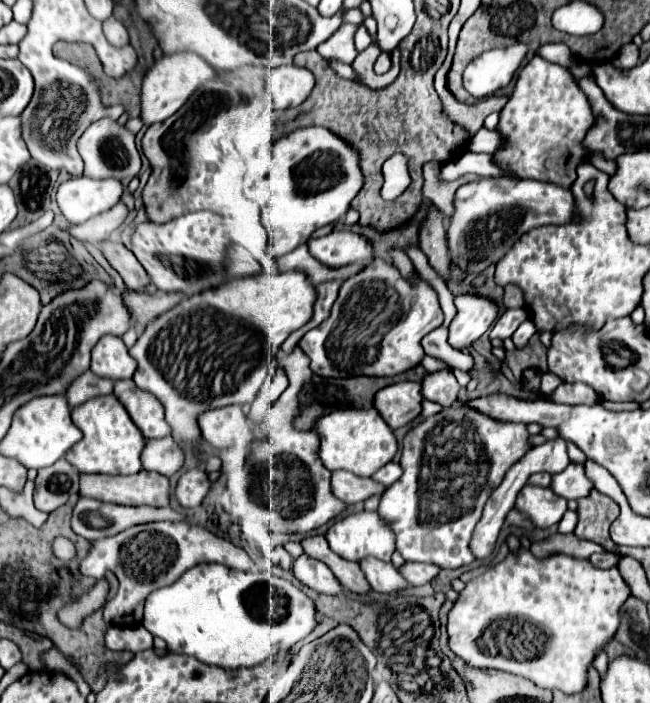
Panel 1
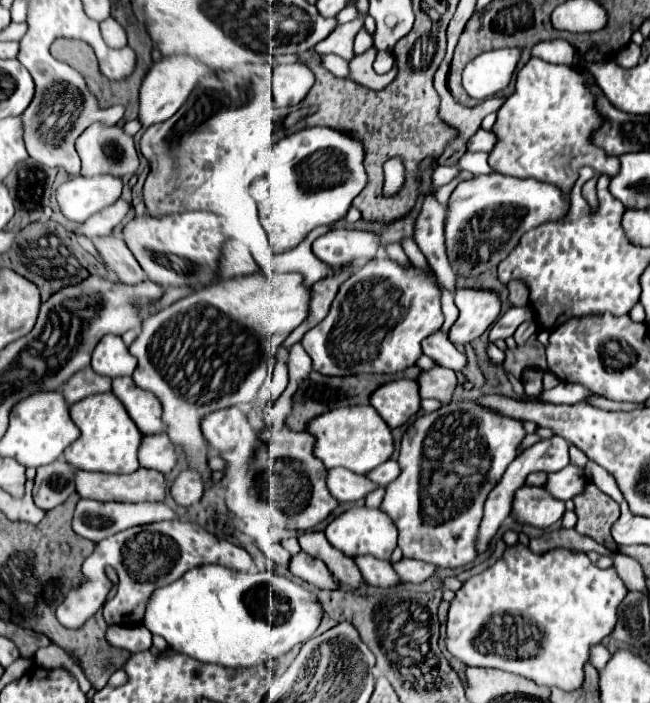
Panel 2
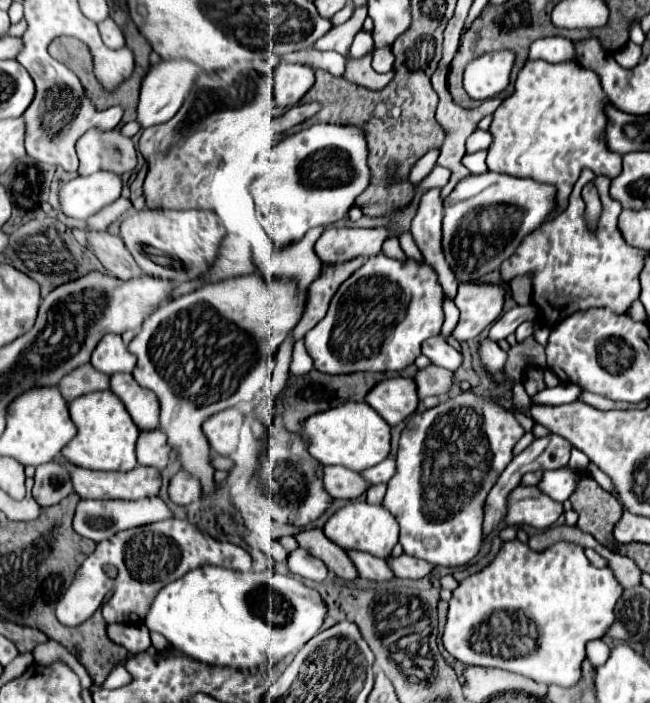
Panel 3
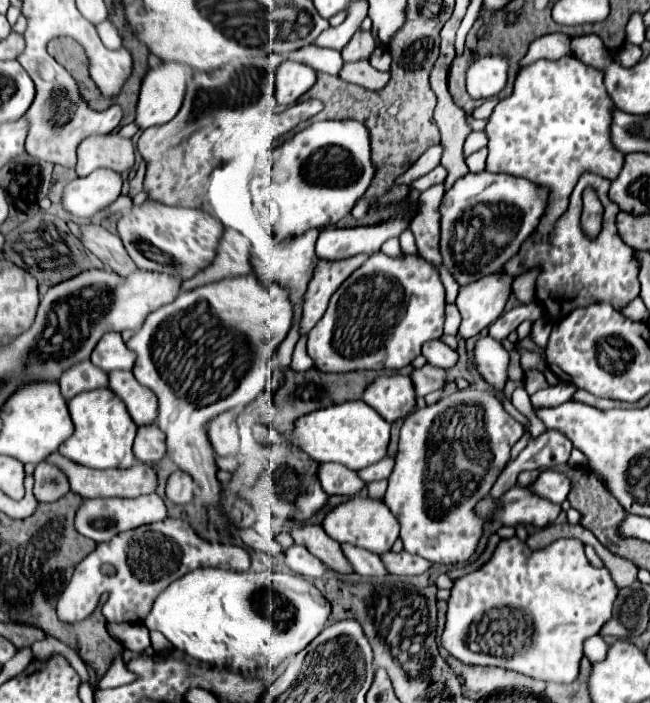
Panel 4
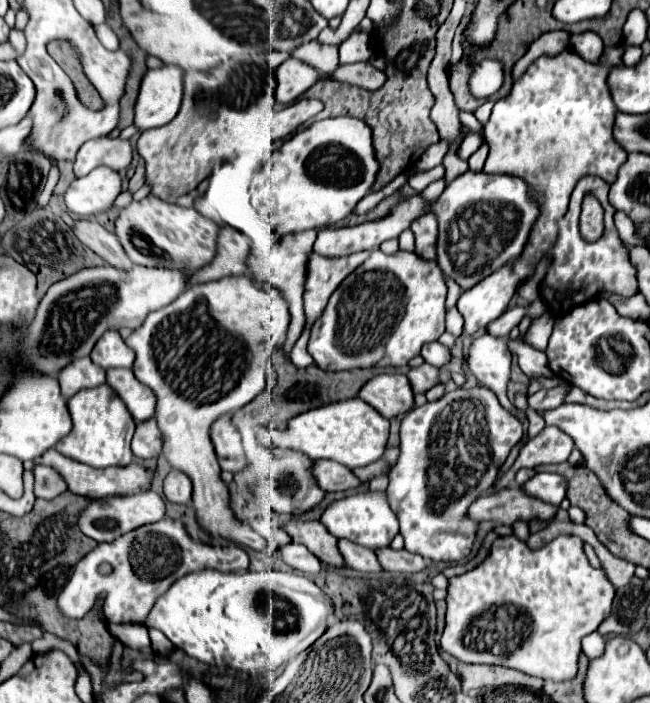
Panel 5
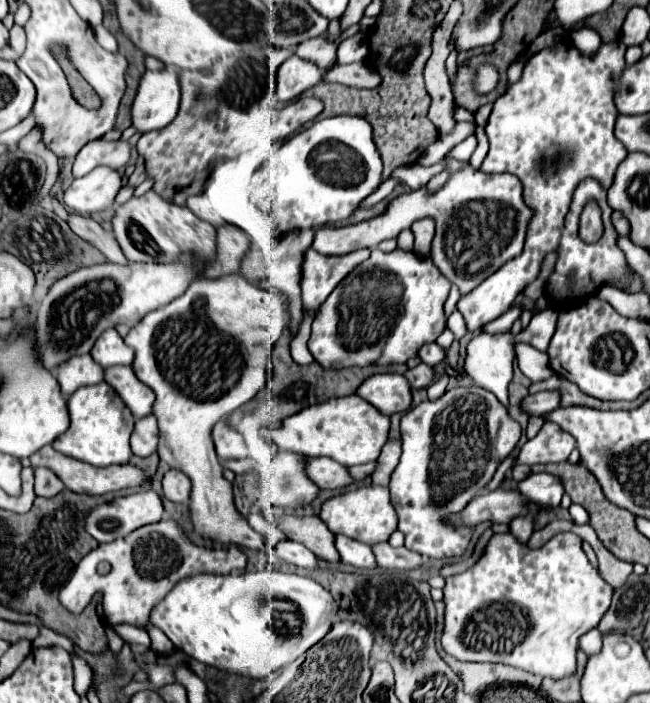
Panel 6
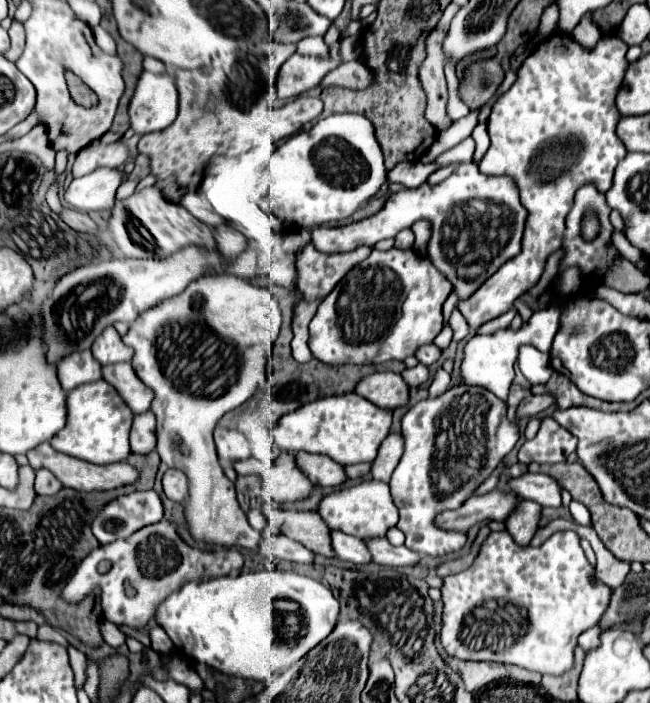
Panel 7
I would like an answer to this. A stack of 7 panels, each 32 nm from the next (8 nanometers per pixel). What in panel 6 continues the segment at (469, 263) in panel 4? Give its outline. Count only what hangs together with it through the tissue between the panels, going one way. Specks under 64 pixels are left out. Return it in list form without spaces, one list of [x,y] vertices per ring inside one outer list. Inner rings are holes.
[[[466,166],[434,196],[422,188],[398,196],[378,218],[344,228],[318,228],[312,248],[326,256],[350,254],[360,248],[374,250],[382,240],[396,238],[402,230],[410,228],[414,220],[432,216],[436,220],[436,236],[432,242],[431,259],[440,272],[460,288],[460,294],[468,294],[486,280],[486,276],[522,254],[526,230],[534,216],[534,210],[524,202],[522,192],[522,182],[510,174],[484,174]]]

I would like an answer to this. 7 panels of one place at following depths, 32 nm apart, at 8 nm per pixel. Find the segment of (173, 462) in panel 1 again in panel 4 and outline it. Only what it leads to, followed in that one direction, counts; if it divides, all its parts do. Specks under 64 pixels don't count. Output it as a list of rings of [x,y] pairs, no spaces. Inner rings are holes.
[[[158,426],[138,428],[134,440],[134,454],[140,462],[158,466],[166,458],[166,436]]]

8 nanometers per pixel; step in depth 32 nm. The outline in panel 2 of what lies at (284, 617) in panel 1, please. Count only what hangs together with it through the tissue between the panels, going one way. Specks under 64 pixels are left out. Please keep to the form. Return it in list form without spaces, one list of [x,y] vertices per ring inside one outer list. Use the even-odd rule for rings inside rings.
[[[204,564],[188,570],[170,586],[158,588],[146,606],[144,626],[162,636],[174,652],[188,654],[200,662],[220,664],[224,668],[250,668],[290,652],[296,644],[306,642],[320,624],[320,604],[316,596],[300,584],[274,572],[236,572],[218,564]]]

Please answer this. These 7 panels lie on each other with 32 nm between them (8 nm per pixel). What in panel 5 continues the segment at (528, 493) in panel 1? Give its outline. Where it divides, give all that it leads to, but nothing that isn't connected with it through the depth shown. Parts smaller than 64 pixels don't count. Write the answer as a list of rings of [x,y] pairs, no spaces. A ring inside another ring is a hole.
[[[508,488],[500,490],[498,494],[484,494],[482,498],[478,498],[478,502],[474,502],[474,506],[470,506],[470,516],[476,522],[490,520],[506,526],[512,526],[518,520],[548,522],[556,516],[556,512],[558,506],[526,494],[522,488]]]

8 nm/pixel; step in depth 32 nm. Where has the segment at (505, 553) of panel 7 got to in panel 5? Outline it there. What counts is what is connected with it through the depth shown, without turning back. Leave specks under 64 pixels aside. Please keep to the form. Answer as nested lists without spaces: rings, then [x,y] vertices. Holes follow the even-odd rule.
[[[504,536],[494,542],[490,556],[478,568],[450,578],[446,628],[440,646],[460,662],[498,664],[542,680],[566,682],[578,672],[582,638],[596,632],[602,620],[610,616],[614,596],[614,584],[604,570],[590,566],[578,536],[558,536],[540,550],[530,550],[516,536]]]

